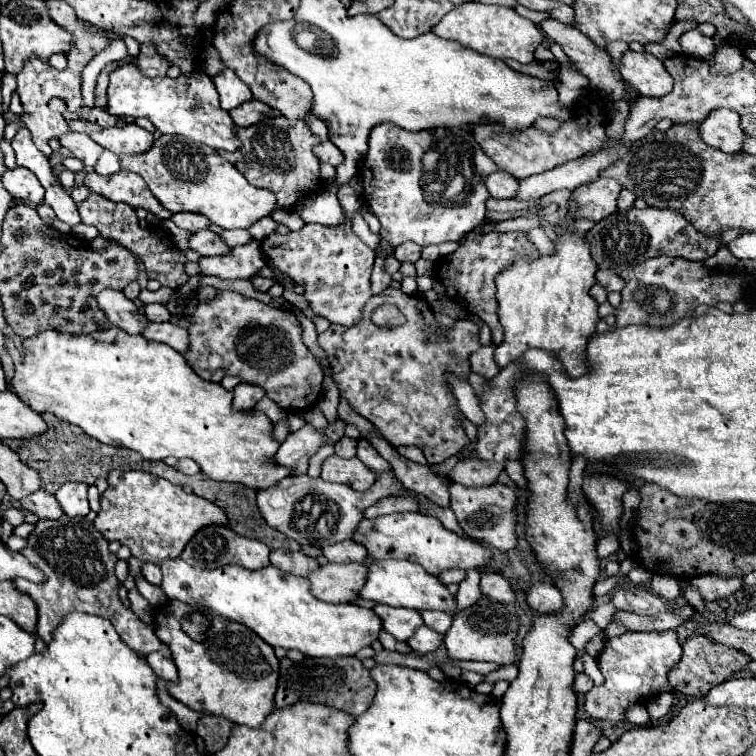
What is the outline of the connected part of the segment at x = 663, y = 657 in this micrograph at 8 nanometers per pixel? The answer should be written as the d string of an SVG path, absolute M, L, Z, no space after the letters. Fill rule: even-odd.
M676 630L668 632L626 632L624 636L610 638L598 656L598 666L606 678L602 686L594 686L584 696L586 712L592 720L604 720L610 724L622 722L630 704L652 698L668 686L668 670L680 660L682 648L678 644Z

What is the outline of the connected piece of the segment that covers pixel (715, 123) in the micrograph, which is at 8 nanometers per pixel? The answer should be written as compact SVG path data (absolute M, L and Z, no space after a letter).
M718 108L700 124L700 138L722 152L736 154L744 144L744 130L740 128L740 116L734 110Z

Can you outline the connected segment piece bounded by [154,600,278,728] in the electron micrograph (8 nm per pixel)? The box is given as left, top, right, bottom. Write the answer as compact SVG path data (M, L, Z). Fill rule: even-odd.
M170 600L154 614L156 632L164 634L162 642L172 650L180 676L178 684L168 684L170 696L202 714L224 716L234 724L246 724L250 728L262 726L264 718L274 710L274 692L278 686L274 648L242 624L220 616L214 618L206 642L198 644L180 630L180 620L186 612L188 606L184 602Z

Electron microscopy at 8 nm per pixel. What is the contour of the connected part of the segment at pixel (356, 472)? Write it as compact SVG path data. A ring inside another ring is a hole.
M330 456L322 464L320 478L328 482L348 484L354 490L368 490L374 484L376 474L372 474L372 470L368 470L368 466L364 466L358 458L344 460L340 456Z

